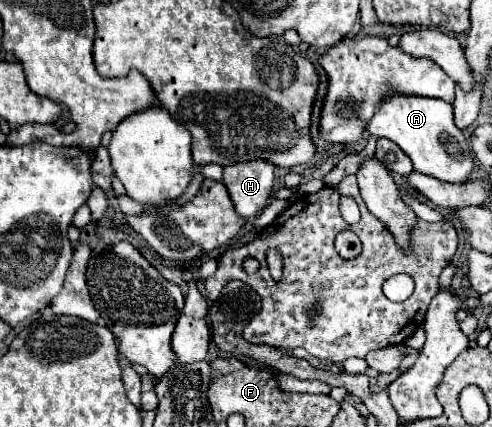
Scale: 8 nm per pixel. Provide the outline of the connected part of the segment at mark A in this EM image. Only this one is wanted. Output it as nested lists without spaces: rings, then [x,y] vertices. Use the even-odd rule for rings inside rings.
[[[390,96],[368,124],[372,136],[396,142],[412,160],[414,170],[450,184],[464,184],[474,170],[474,154],[464,132],[452,120],[452,106],[442,100],[422,96]]]

